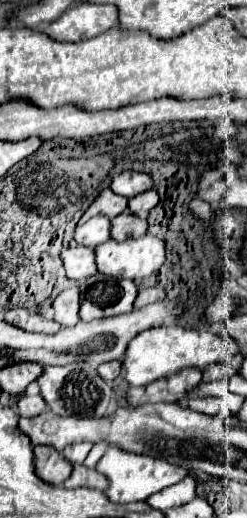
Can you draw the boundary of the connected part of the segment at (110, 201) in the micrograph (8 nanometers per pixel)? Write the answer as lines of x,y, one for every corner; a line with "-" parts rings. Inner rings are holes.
104,189
104,191
96,197
96,201
88,207
88,211
82,215
80,223
88,221
88,219
94,217
94,215
106,215
108,219
114,219
114,217
118,217
126,207
128,207
128,199
126,199
126,197
116,195
116,193
110,191
110,189

